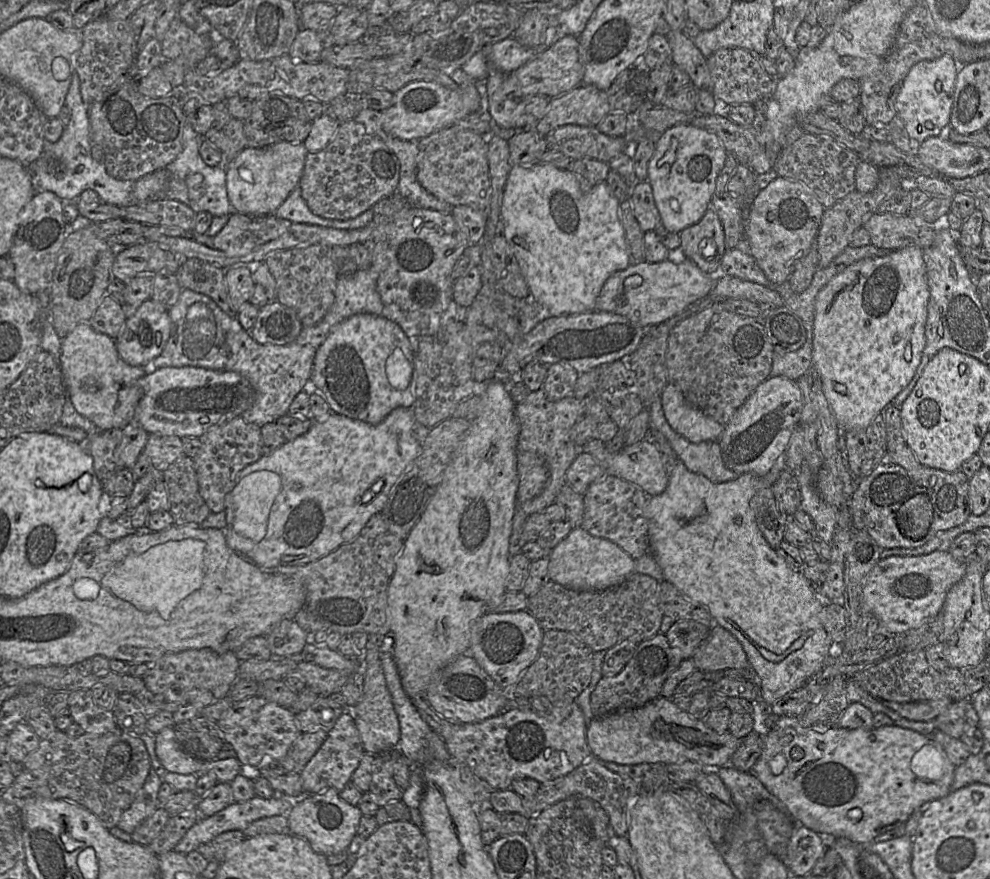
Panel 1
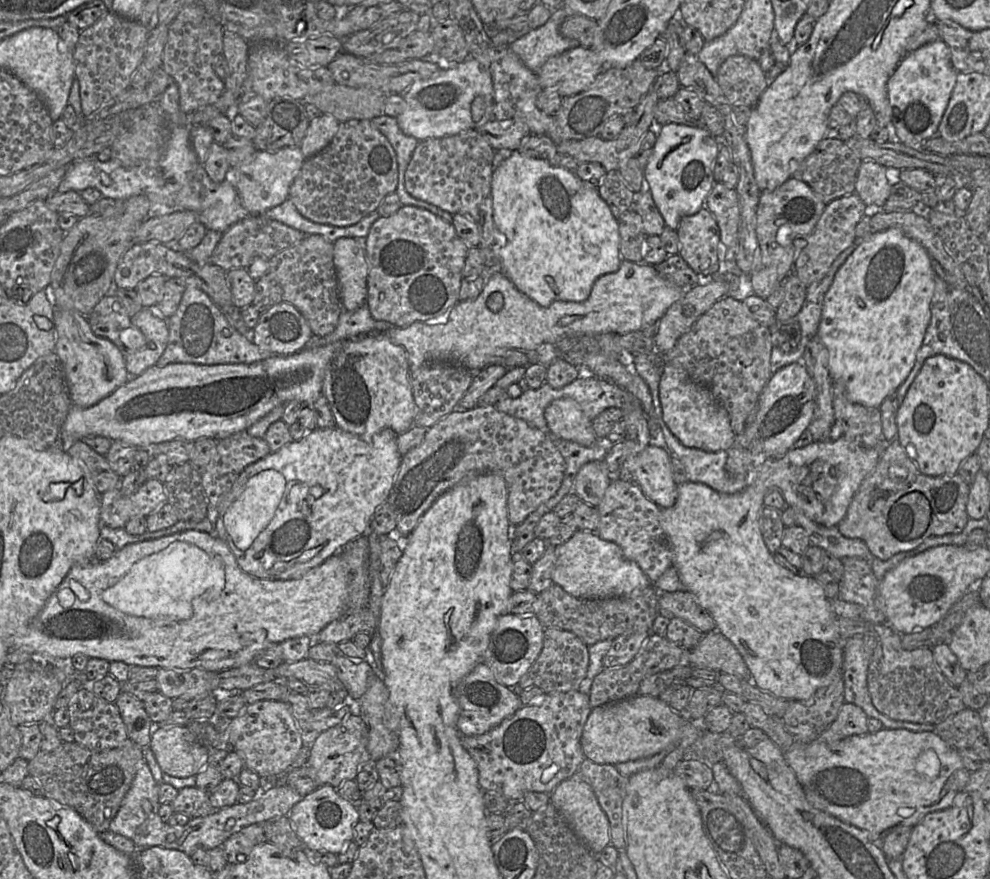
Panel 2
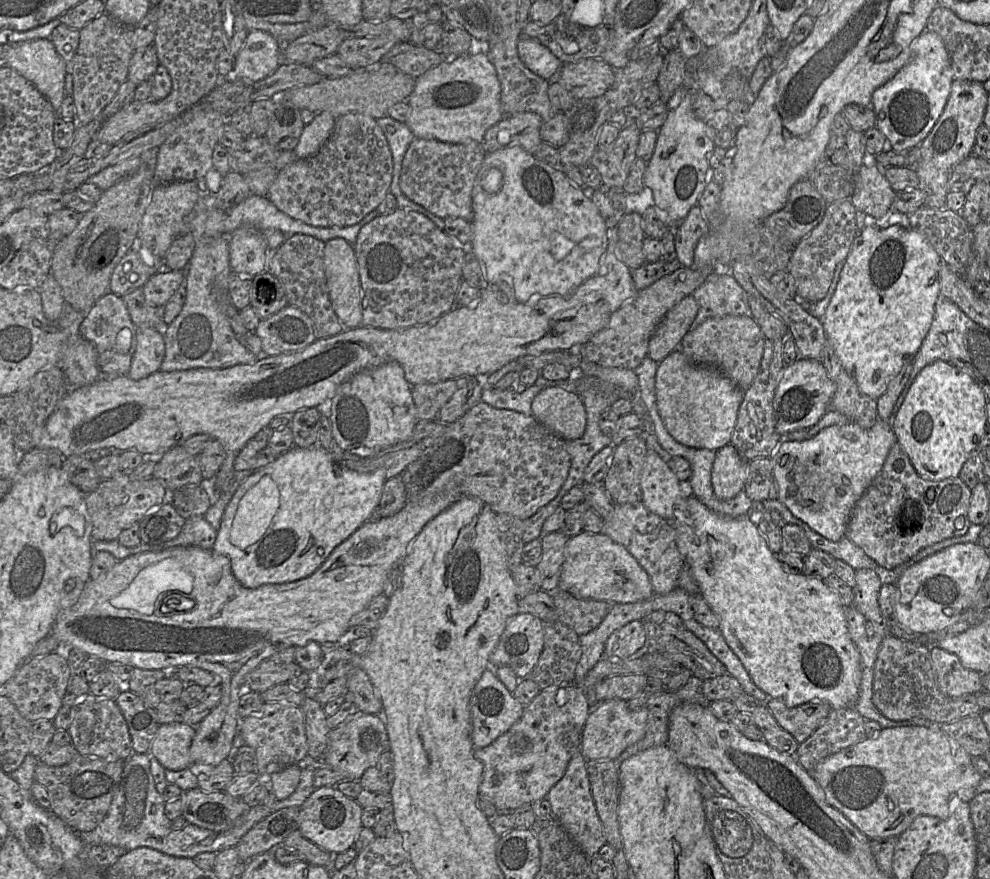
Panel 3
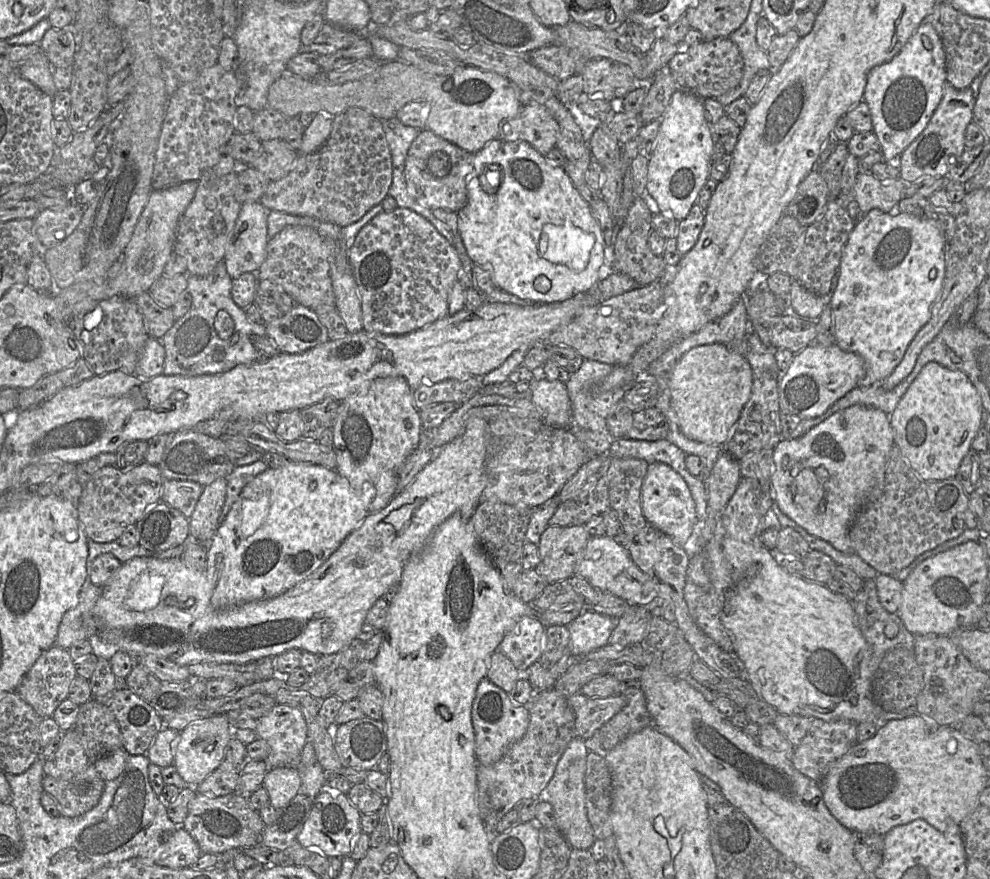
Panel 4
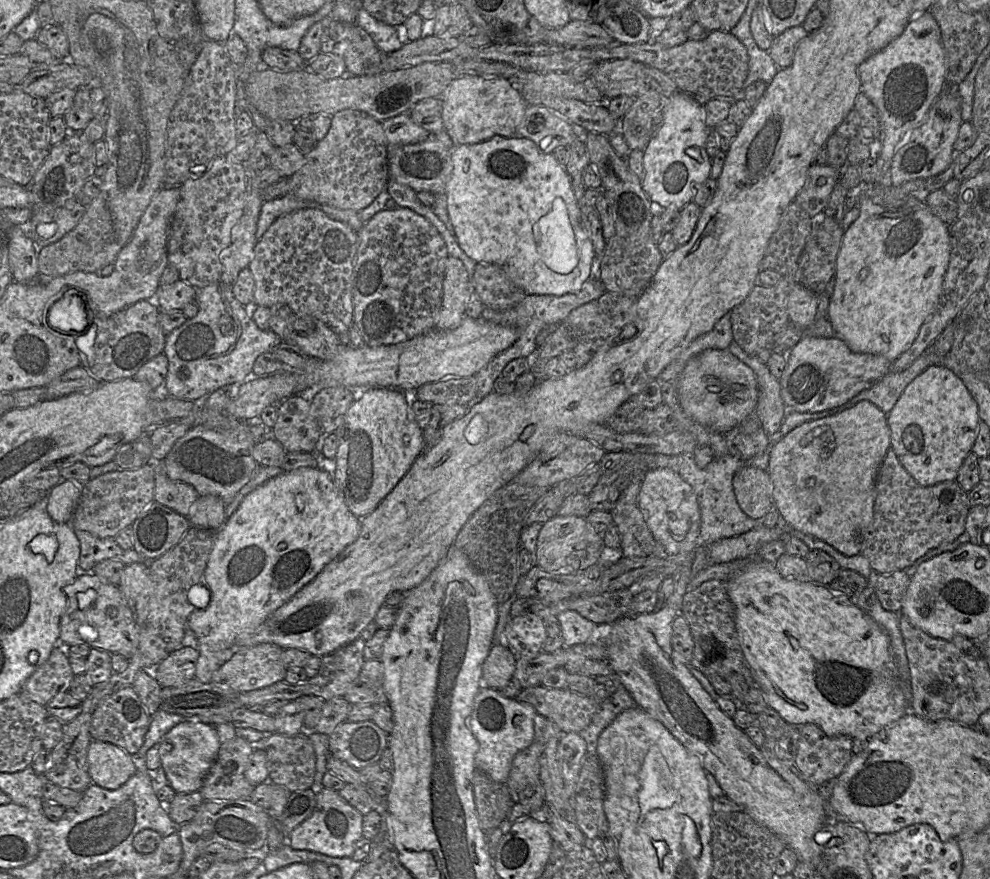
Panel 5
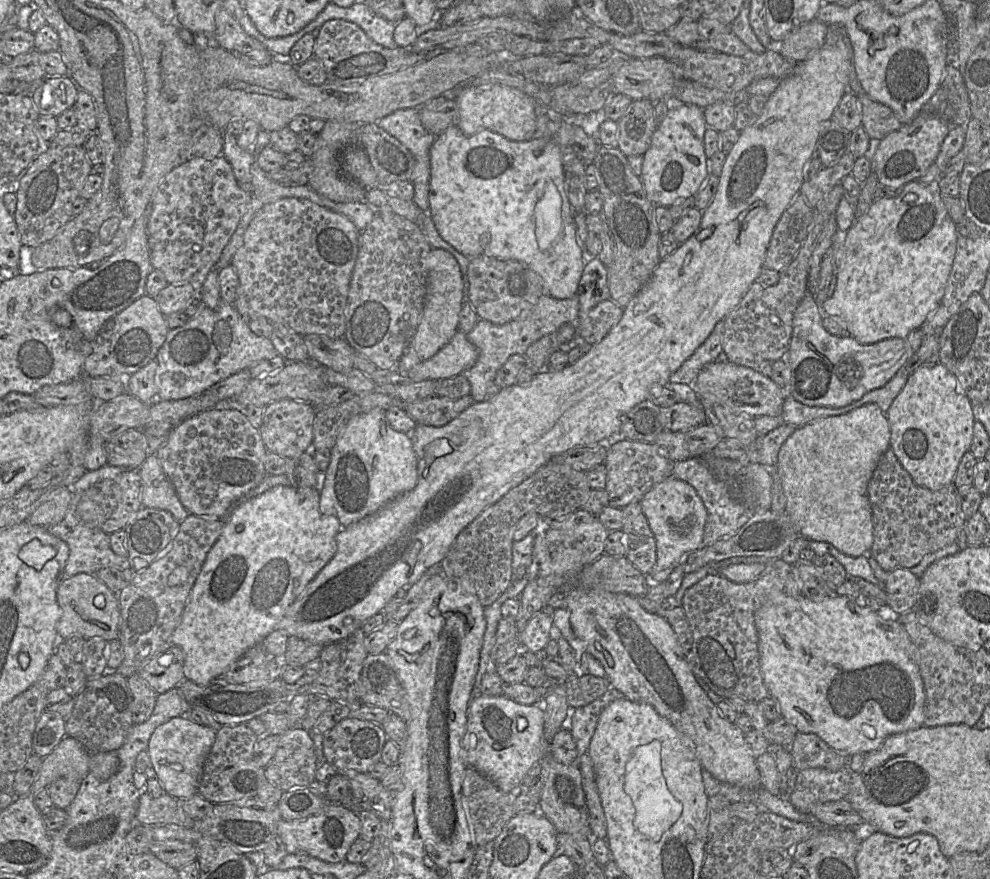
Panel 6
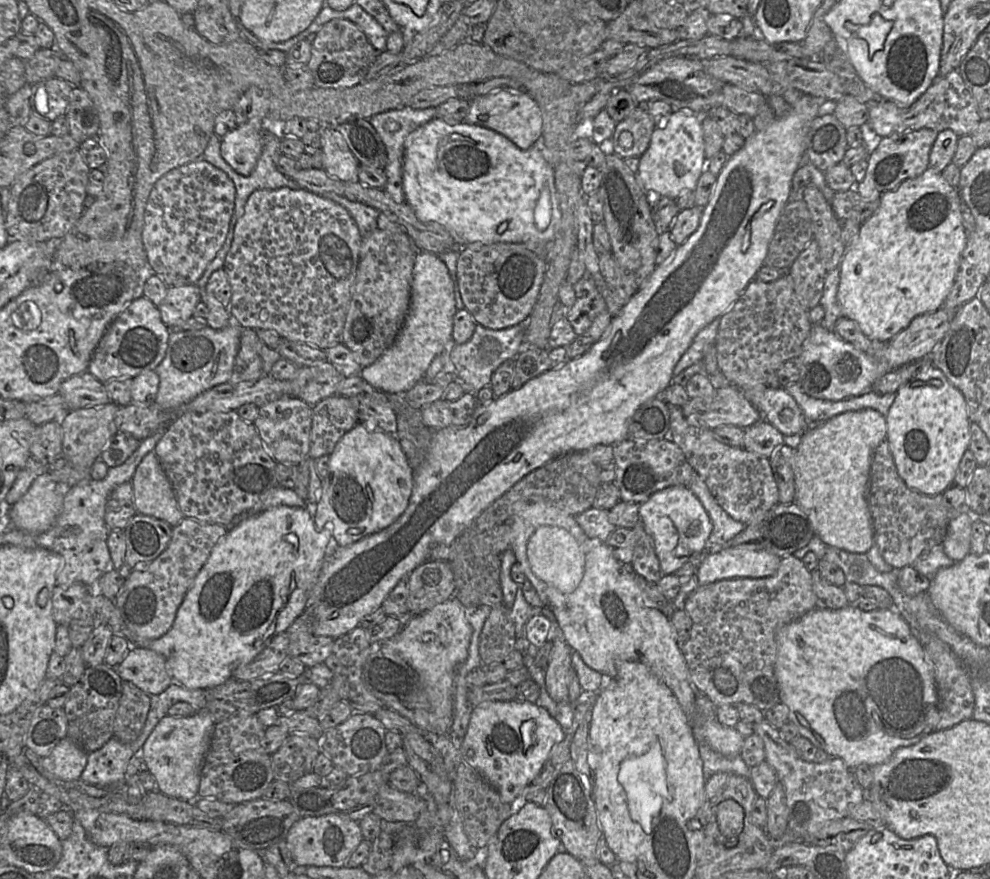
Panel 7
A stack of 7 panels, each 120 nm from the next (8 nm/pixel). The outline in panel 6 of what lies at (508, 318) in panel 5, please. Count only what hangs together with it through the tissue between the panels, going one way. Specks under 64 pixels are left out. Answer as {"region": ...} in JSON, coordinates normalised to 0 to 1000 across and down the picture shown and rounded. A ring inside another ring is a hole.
{"region":[[[546,336],[542,345],[526,358],[510,369],[498,369],[482,359],[477,375],[471,380],[472,386],[482,396],[481,413],[468,423],[475,436],[474,449],[480,458],[490,455],[493,436],[498,433],[504,419],[519,403],[529,404],[533,395],[551,381],[561,379],[570,367],[583,367],[584,378],[585,340],[579,336],[575,340],[563,340]]]}

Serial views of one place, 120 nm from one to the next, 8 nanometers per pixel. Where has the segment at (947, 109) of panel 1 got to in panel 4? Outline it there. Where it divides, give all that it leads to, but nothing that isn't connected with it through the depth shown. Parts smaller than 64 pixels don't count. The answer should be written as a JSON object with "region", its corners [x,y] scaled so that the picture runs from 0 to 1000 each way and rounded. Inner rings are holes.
{"region":[[[936,24],[929,27],[900,68],[882,76],[877,82],[873,114],[880,127],[882,149],[888,159],[893,183],[904,184],[935,146],[955,106],[956,89],[956,59],[949,41]]]}

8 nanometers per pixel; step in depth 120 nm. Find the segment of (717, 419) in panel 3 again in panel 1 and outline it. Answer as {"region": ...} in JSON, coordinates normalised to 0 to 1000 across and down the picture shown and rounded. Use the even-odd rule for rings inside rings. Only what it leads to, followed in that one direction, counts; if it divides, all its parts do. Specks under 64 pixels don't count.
{"region":[[[674,436],[667,454],[676,484],[695,502],[725,502],[728,497],[731,484],[699,462],[681,436]]]}

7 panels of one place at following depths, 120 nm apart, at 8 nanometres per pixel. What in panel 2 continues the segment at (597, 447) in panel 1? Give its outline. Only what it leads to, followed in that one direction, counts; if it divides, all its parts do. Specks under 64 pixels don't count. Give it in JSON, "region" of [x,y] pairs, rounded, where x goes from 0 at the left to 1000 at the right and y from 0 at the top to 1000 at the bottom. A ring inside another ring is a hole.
{"region":[[[655,506],[647,515],[630,524],[638,548],[666,578],[679,577],[685,564],[675,511]]]}

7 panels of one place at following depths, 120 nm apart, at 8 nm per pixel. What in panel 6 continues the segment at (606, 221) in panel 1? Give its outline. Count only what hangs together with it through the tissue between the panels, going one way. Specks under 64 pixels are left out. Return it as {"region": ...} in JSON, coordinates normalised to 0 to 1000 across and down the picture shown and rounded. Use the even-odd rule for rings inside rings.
{"region":[[[457,143],[440,155],[434,168],[434,217],[433,240],[444,268],[472,294],[486,290],[505,296],[522,296],[533,301],[547,317],[549,336],[563,340],[575,340],[581,336],[590,306],[589,287],[583,276],[580,239],[571,217],[571,197],[567,180],[567,166],[554,157],[539,157],[533,160],[517,160],[509,155],[488,148],[479,154],[470,154],[462,143]]]}

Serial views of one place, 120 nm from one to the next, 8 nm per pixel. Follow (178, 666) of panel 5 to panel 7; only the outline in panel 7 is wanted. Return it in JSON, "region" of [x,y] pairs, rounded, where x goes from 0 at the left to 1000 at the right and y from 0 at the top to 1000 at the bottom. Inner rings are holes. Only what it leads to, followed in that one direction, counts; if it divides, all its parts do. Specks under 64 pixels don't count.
{"region":[[[132,735],[117,762],[123,775],[134,777],[149,791],[160,791],[175,777],[167,749],[152,738]]]}

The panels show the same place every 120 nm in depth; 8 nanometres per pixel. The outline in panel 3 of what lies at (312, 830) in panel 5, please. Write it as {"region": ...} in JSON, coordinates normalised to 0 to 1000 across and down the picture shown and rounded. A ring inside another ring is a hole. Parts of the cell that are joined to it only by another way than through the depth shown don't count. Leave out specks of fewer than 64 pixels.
{"region":[[[339,894],[318,896],[302,918],[301,944],[304,950],[333,970],[345,970],[357,964],[366,940],[367,919],[363,914],[343,901]]]}

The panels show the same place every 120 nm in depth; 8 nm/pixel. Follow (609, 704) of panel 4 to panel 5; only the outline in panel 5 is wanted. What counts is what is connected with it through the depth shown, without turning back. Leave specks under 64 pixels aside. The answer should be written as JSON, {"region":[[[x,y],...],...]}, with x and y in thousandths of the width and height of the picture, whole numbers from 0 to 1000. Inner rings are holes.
{"region":[[[546,779],[528,783],[521,795],[538,803],[543,812],[559,820],[571,834],[592,828],[607,799],[573,784]]]}

